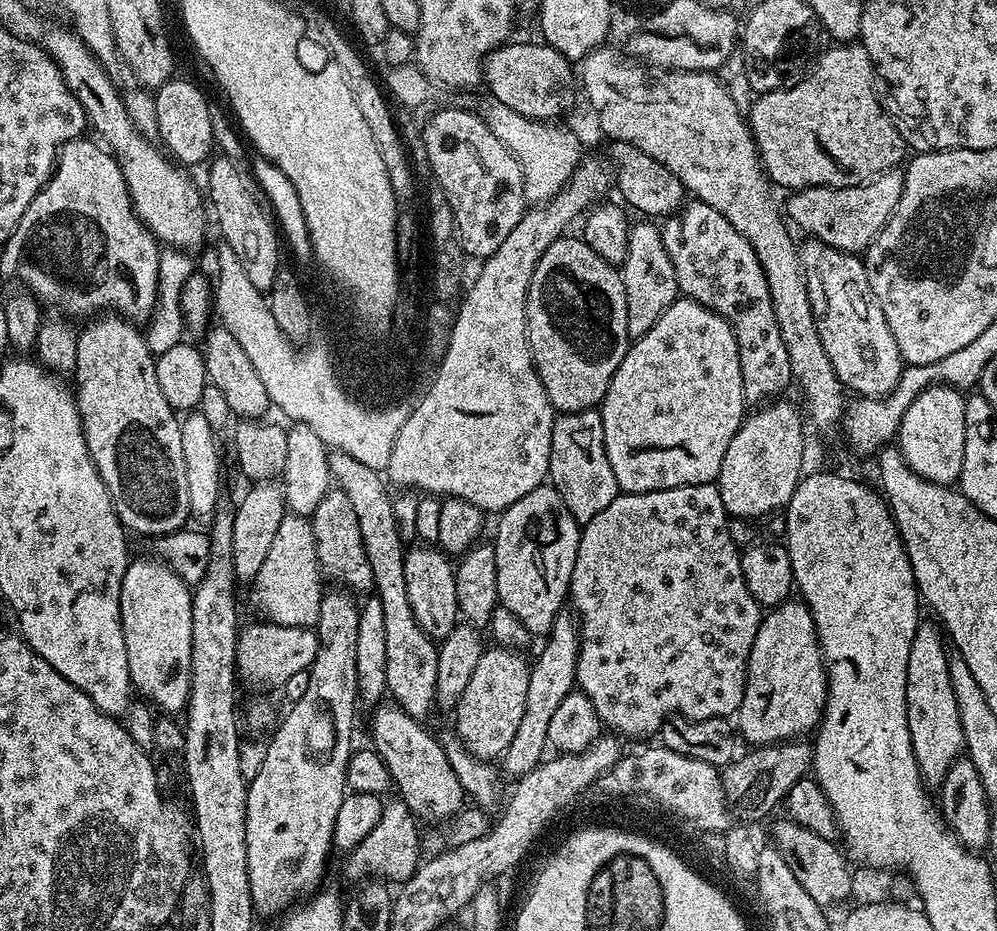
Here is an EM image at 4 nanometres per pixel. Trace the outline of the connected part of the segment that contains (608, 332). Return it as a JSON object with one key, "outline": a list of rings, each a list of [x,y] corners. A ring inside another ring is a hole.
{"outline":[[[572,235],[559,236],[546,250],[546,254],[542,254],[528,287],[528,341],[532,351],[532,361],[536,367],[538,378],[546,390],[549,402],[551,402],[553,409],[560,414],[587,412],[595,409],[603,401],[606,390],[610,386],[622,358],[626,358],[630,343],[630,337],[626,330],[626,290],[624,289],[624,278],[621,269],[615,264],[606,262],[606,258],[601,258],[599,254],[594,254],[594,250],[590,250],[590,246],[579,235]]]}

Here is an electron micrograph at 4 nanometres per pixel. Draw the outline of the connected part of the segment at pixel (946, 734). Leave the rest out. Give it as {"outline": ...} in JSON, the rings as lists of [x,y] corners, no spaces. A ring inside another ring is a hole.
{"outline":[[[921,622],[916,627],[914,642],[910,642],[910,666],[906,666],[910,742],[920,776],[928,786],[940,785],[953,762],[965,751],[964,731],[958,718],[958,702],[954,698],[954,686],[950,686],[949,653],[944,652],[945,637],[941,629],[933,624]]]}

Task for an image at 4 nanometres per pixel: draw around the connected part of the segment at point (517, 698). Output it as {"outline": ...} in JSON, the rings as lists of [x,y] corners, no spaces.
{"outline":[[[497,646],[485,647],[482,658],[478,658],[478,666],[474,670],[470,683],[466,686],[462,698],[458,701],[454,709],[454,717],[456,716],[456,728],[454,734],[466,746],[466,750],[470,754],[474,754],[479,760],[487,760],[489,762],[503,757],[504,751],[510,746],[510,742],[514,742],[514,734],[518,730],[518,726],[522,723],[522,714],[526,711],[526,690],[530,686],[530,667],[529,661],[523,660],[519,651],[511,648],[503,648]]]}

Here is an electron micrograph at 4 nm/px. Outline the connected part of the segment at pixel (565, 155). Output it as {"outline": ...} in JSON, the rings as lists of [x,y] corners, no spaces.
{"outline":[[[491,98],[485,100],[484,109],[479,109],[478,115],[490,128],[490,132],[498,138],[498,141],[504,143],[517,159],[525,182],[525,199],[528,202],[543,202],[550,199],[555,192],[559,192],[564,187],[564,183],[571,178],[572,171],[580,165],[582,153],[580,153],[579,138],[570,129],[563,128],[563,123],[531,120],[518,114],[518,110],[510,110],[510,106],[505,106],[502,102]]]}

